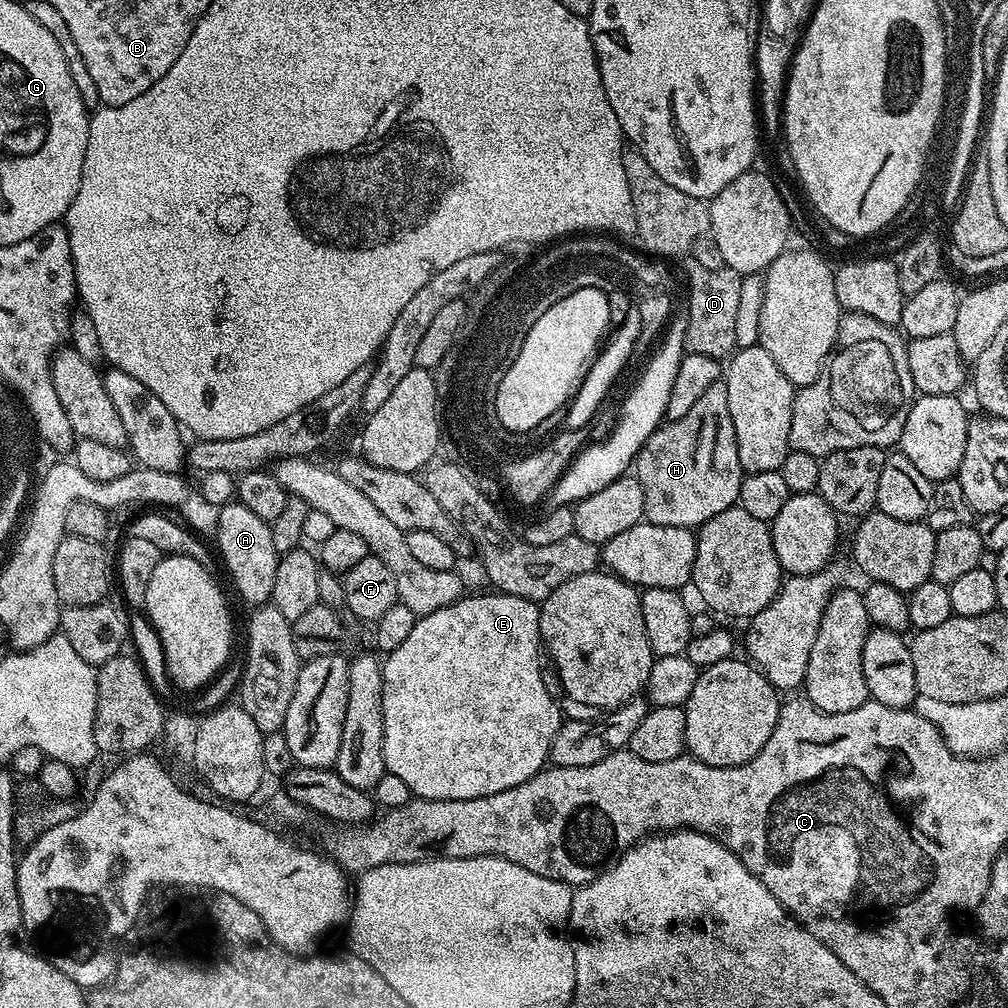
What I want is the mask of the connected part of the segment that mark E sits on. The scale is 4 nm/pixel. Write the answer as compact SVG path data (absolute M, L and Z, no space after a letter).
M495 590L489 593L489 596L465 594L450 606L442 606L442 610L434 610L419 617L414 630L410 630L409 636L406 637L406 642L402 642L398 650L387 653L383 661L384 766L387 771L398 774L398 778L402 778L406 786L410 786L413 797L422 800L482 798L498 794L502 790L510 790L510 786L526 782L549 763L548 751L554 742L554 734L558 734L562 723L562 708L561 705L560 708L556 705L555 698L548 693L548 688L544 685L544 672L540 669L540 652L542 656L540 609L534 600L505 596Z

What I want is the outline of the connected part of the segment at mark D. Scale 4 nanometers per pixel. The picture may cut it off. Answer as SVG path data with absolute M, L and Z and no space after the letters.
M693 263L691 267L688 272L688 316L684 326L685 349L723 361L737 351L734 322L738 315L738 298L742 295L742 277L727 266L706 270L706 266Z

